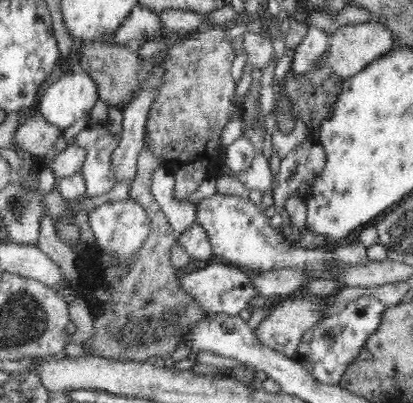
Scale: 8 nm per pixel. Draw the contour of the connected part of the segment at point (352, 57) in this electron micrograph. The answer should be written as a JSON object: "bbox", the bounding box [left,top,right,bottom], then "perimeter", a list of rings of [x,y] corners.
{"bbox":[327,20,393,79],"perimeter":[[[374,20],[362,24],[348,23],[343,27],[338,27],[329,36],[327,60],[329,60],[330,69],[334,74],[346,79],[363,71],[371,62],[384,57],[393,47],[391,31],[381,21]]]}

